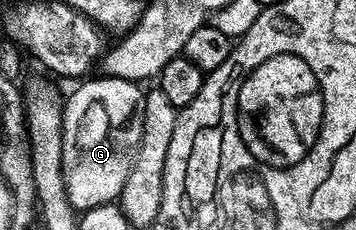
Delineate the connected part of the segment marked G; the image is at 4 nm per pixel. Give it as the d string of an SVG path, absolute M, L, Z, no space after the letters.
M99 77L83 80L72 91L72 96L63 100L63 119L61 121L61 169L65 179L65 193L69 203L77 213L94 209L98 205L116 203L122 193L122 185L130 177L130 169L138 157L138 149L142 141L142 125L144 124L144 97L140 91L141 84L130 79L114 79Z

